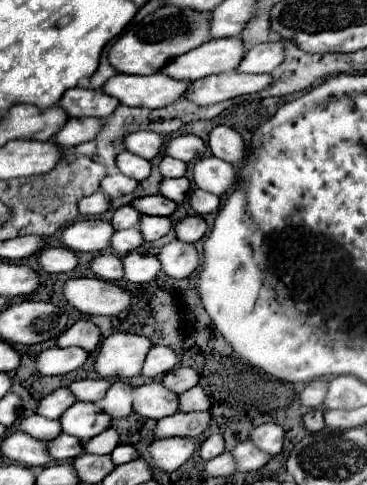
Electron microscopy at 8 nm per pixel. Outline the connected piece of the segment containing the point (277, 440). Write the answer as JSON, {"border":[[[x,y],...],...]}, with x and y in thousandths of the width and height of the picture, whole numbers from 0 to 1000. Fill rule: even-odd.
{"border":[[[730,870],[730,874],[692,882],[681,903],[708,928],[752,940],[768,928],[768,915],[774,915],[774,882],[752,870]]]}

